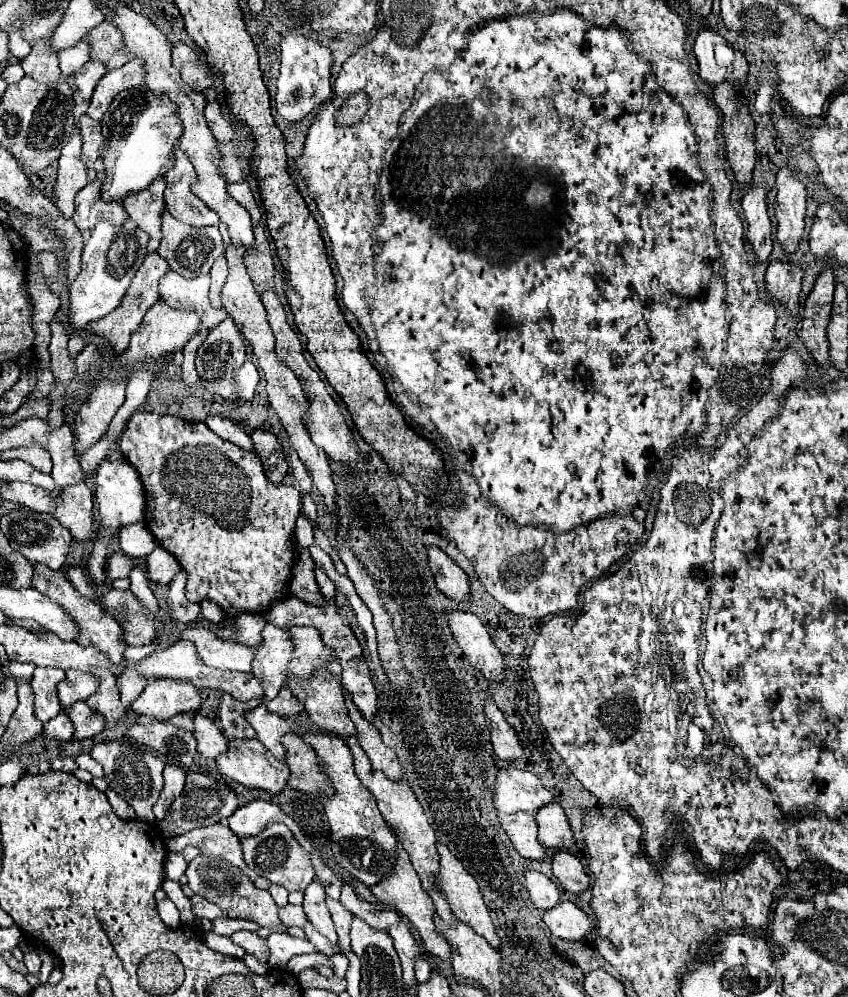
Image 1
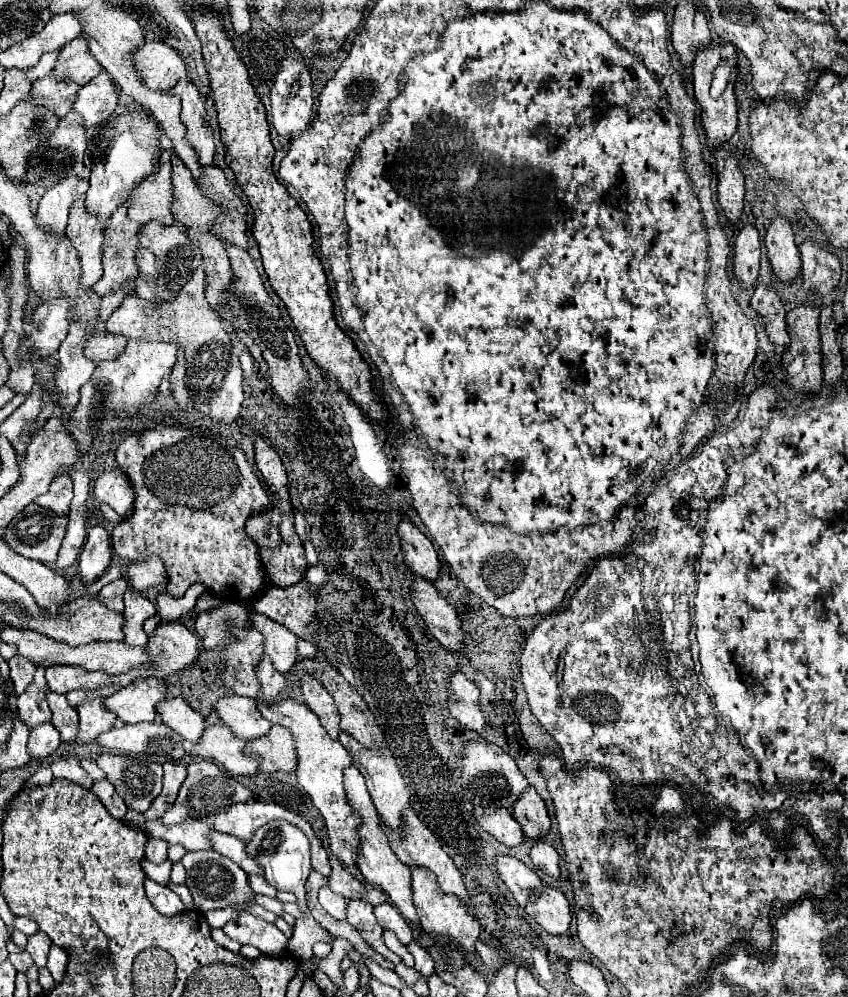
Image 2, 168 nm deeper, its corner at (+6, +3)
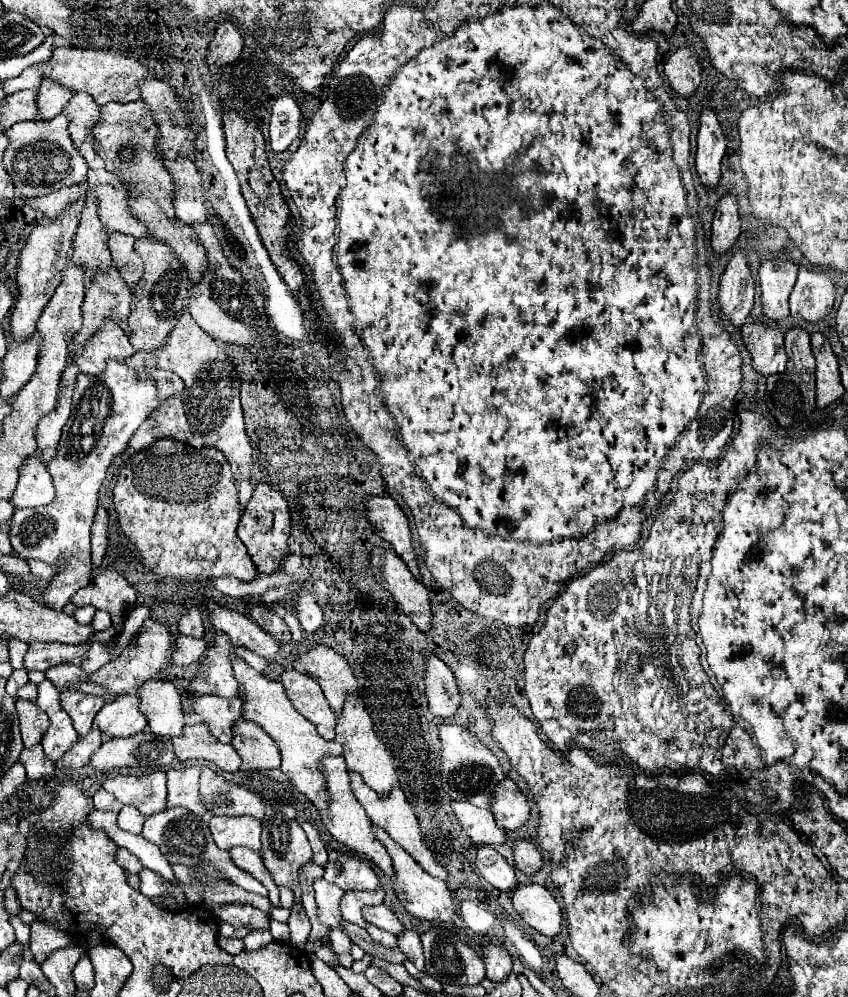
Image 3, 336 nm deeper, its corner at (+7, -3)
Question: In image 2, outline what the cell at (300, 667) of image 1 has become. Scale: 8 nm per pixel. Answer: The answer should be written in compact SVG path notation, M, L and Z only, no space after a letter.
M251 614L251 622L253 628L257 628L265 638L265 654L269 654L273 668L281 674L289 672L299 658L297 654L299 638L289 628L265 618L263 614Z

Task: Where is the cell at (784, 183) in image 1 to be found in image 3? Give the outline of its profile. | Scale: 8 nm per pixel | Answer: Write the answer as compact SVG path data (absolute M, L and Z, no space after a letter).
M768 260L758 270L758 284L760 284L760 302L762 312L766 318L778 322L788 318L788 296L794 288L798 274L798 266L792 262Z

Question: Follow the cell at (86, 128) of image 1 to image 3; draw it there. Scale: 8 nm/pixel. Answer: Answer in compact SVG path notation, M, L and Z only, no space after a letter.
M60 114L48 122L16 122L12 128L4 130L4 134L10 138L10 144L4 152L4 170L12 176L18 196L44 196L46 192L54 192L58 188L86 180L88 166L68 136L66 116Z

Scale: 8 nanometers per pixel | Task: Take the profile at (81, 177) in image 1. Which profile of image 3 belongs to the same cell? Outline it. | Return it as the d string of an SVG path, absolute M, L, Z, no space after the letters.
M74 202L50 224L46 224L46 226L38 224L34 228L34 232L30 234L30 240L22 248L20 264L18 264L18 272L16 272L16 284L18 284L20 298L18 298L12 318L10 318L12 340L24 340L24 336L32 336L32 332L36 332L36 322L38 322L44 306L52 298L52 292L60 286L60 272L62 272L64 264L68 264L66 262L68 252L72 246L74 232L78 228L78 218L76 218L78 212L80 212L80 204Z

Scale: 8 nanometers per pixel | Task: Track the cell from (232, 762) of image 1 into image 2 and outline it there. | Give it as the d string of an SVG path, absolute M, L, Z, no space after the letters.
M207 726L193 754L203 760L213 760L233 776L253 776L259 772L261 760L255 754L245 754L247 740L237 738L227 726Z

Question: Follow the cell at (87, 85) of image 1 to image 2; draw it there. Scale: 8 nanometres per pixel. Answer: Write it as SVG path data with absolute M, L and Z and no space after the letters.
M49 76L49 78L33 82L31 96L37 104L53 108L53 112L59 118L63 118L73 108L73 102L75 102L79 90L81 90L81 86L77 86L77 82L61 82L57 78Z

